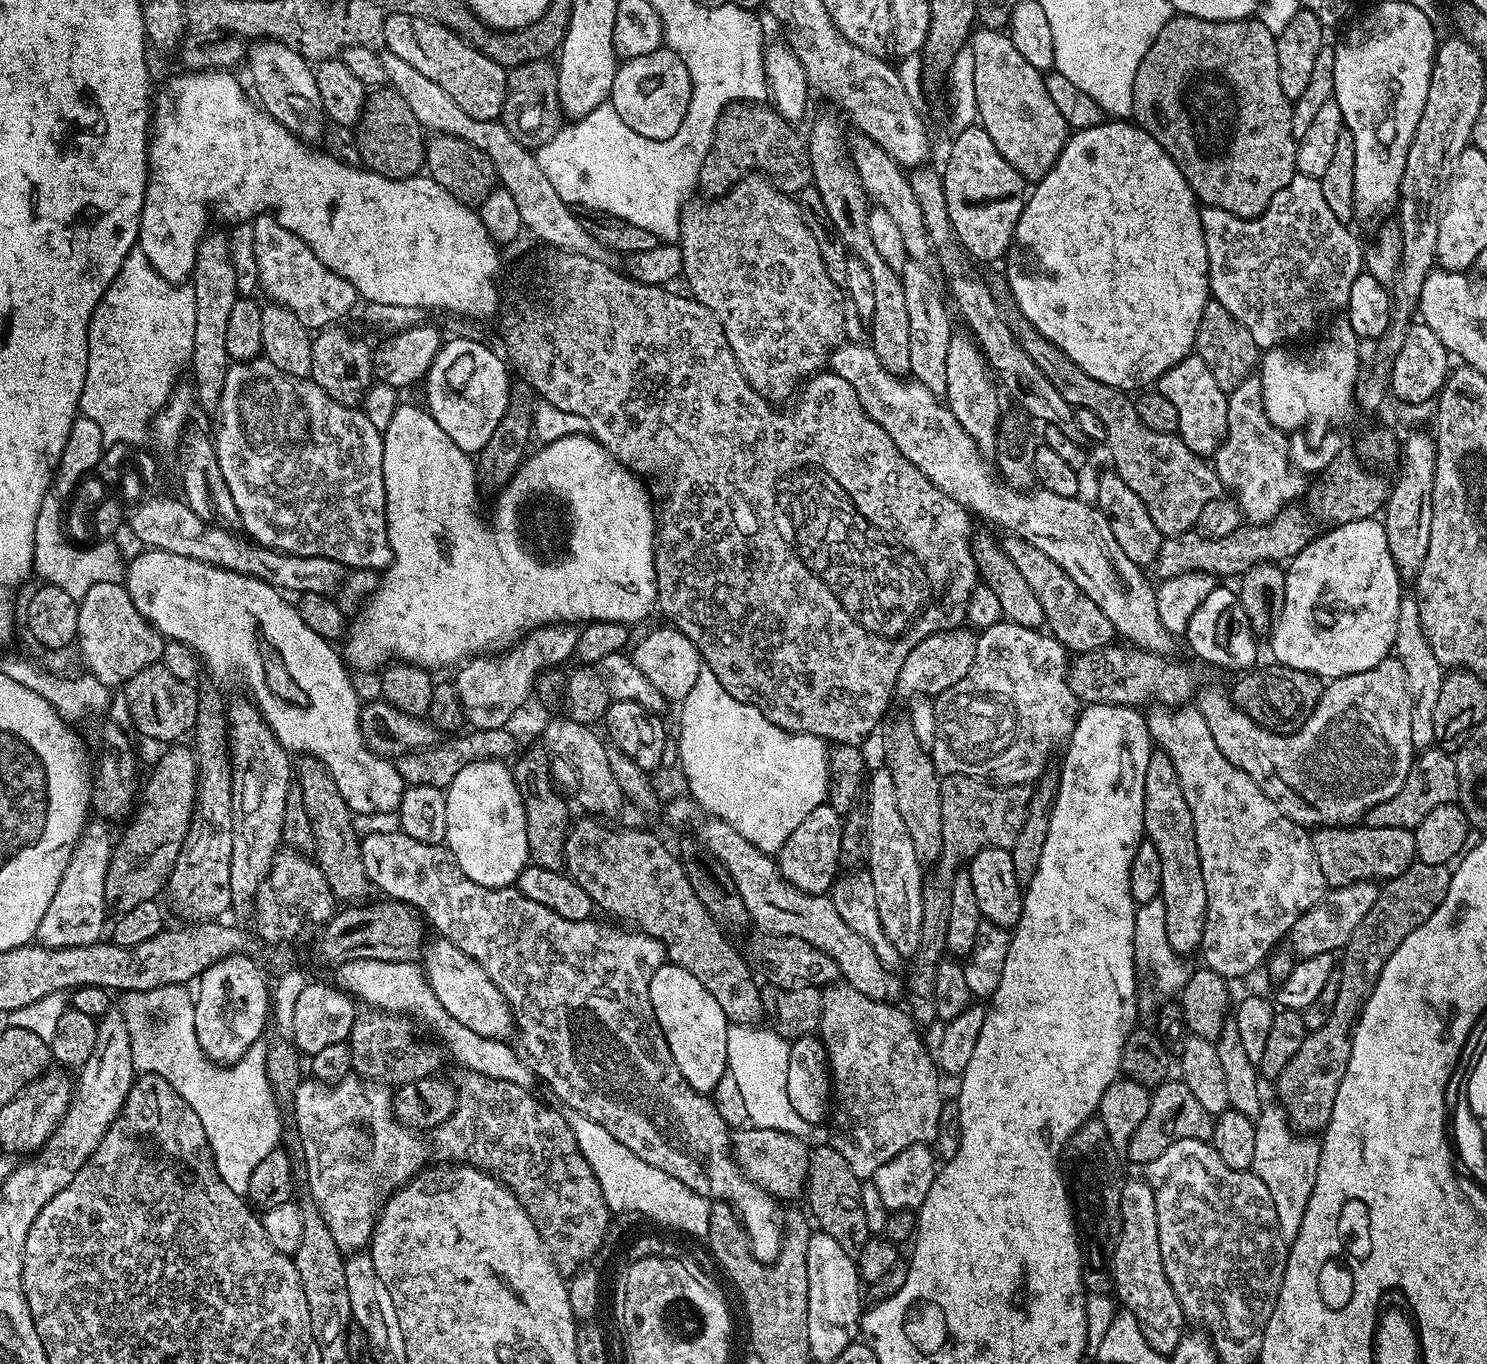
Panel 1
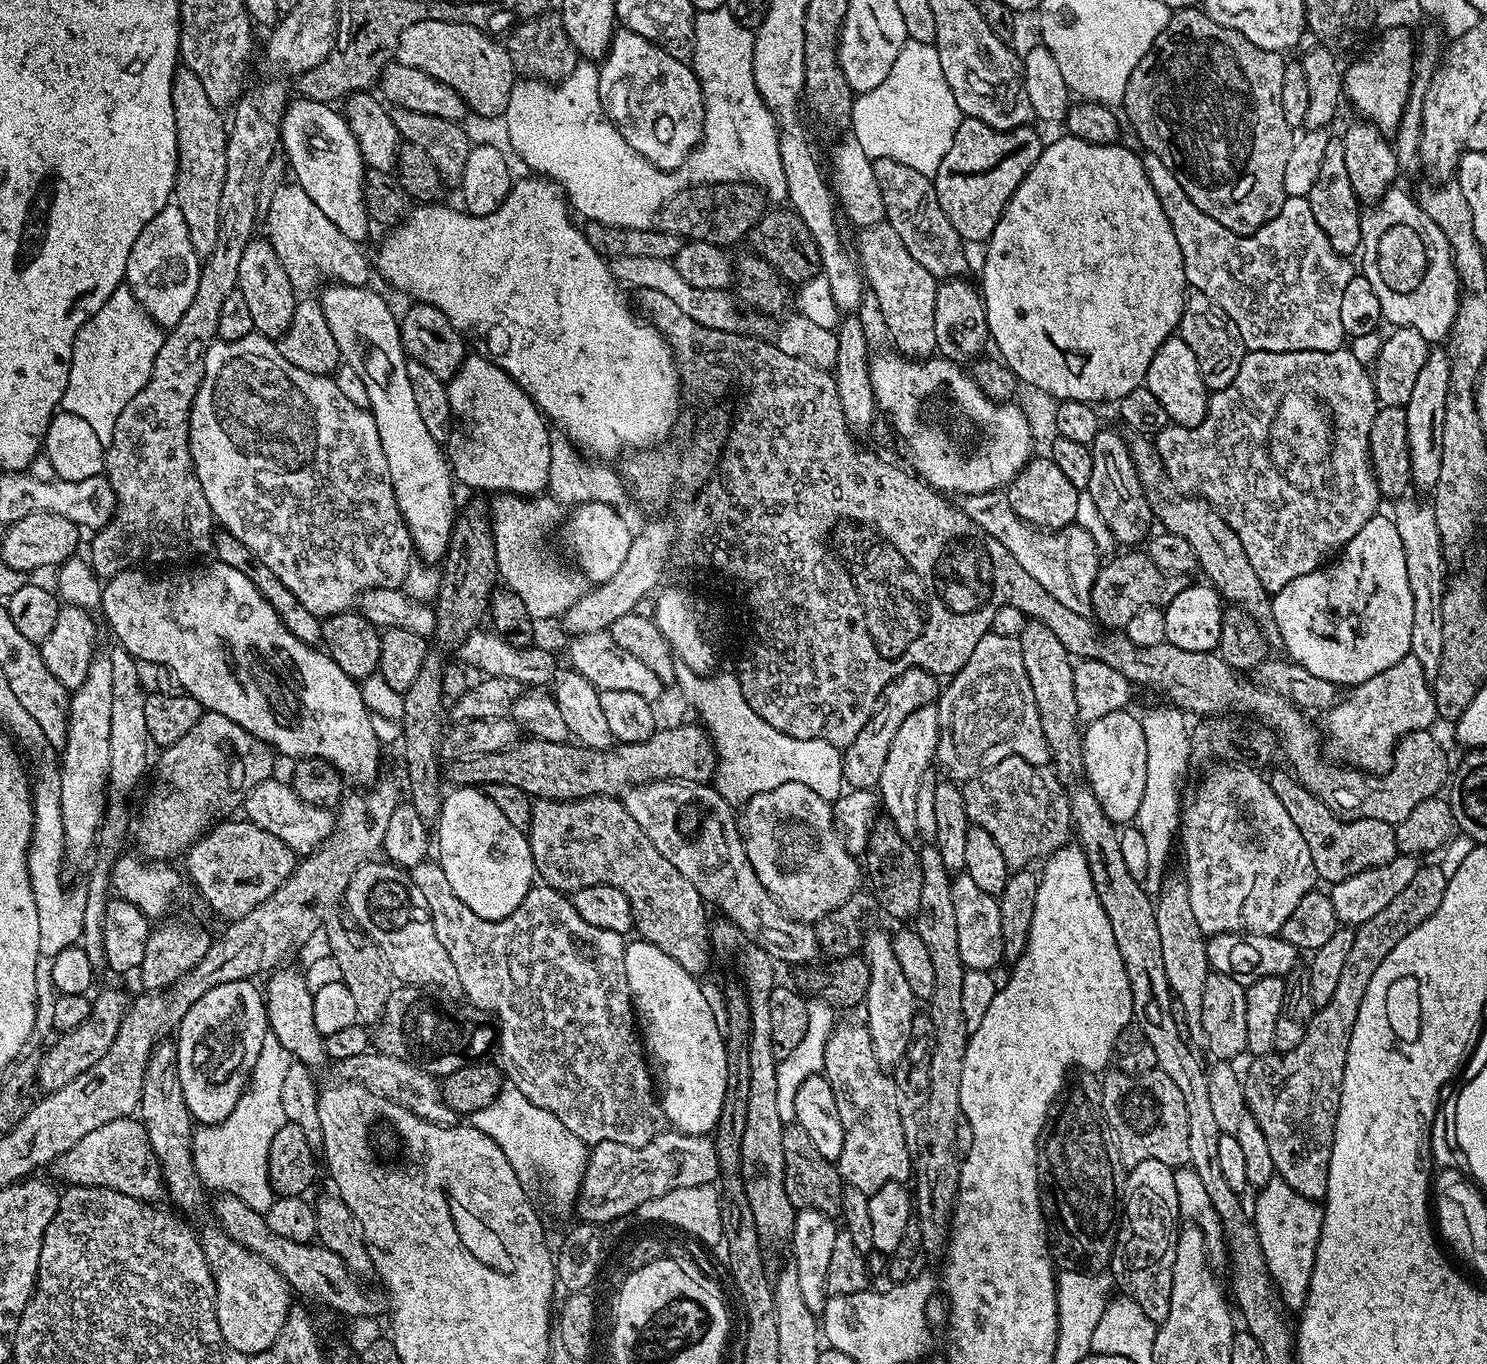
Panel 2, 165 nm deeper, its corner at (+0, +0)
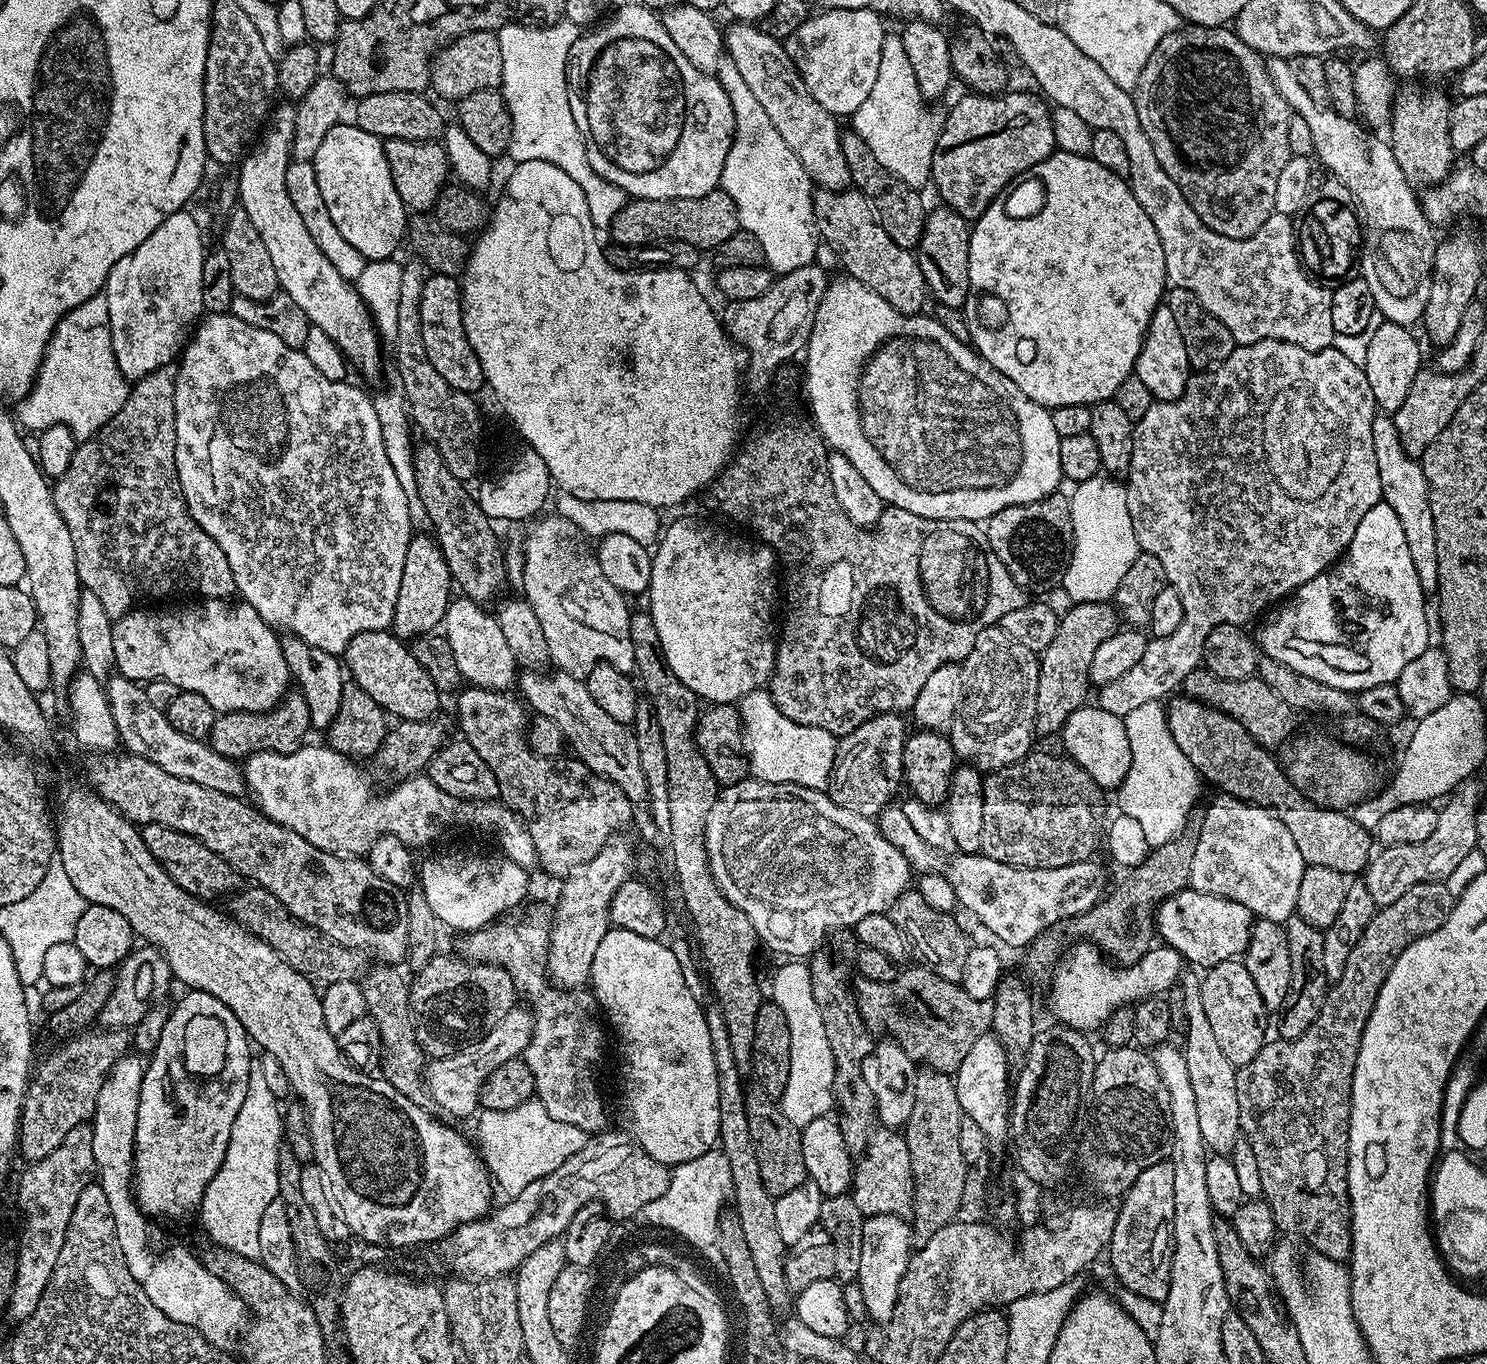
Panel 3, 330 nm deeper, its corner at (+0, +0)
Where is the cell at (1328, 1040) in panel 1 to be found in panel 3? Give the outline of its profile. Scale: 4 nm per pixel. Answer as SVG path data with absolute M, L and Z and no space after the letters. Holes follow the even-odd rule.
M1431 880L1418 886L1410 886L1410 890L1406 890L1406 894L1402 894L1402 898L1397 898L1395 902L1390 902L1390 906L1385 908L1377 907L1374 918L1370 918L1370 926L1366 926L1362 938L1358 938L1350 950L1350 959L1348 959L1346 967L1342 970L1342 978L1331 981L1328 995L1325 996L1322 1002L1322 1010L1318 1014L1318 1018L1314 1018L1310 1030L1306 1030L1306 1034L1302 1034L1293 1040L1269 1039L1265 1043L1264 1048L1258 1050L1256 1057L1248 1064L1243 1064L1237 1071L1240 1130L1243 1139L1248 1140L1250 1144L1250 1150L1254 1150L1254 1159L1258 1162L1258 1178L1262 1178L1262 1198L1272 1207L1272 1217L1277 1229L1281 1233L1289 1232L1290 1235L1297 1236L1300 1240L1305 1240L1312 1247L1309 1249L1313 1253L1325 1256L1331 1260L1344 1262L1352 1254L1352 1233L1350 1231L1352 1207L1348 1204L1348 1123L1350 1122L1350 1106L1352 1105L1352 1075L1354 1074L1354 1066L1356 1065L1358 1050L1362 1042L1362 1034L1366 1030L1366 1022L1370 1018L1370 1010L1374 1010L1374 1002L1378 998L1378 990L1382 990L1382 982L1386 982L1386 978L1390 974L1398 954L1402 954L1402 950L1406 950L1406 946L1410 946L1410 942L1414 942L1418 938L1438 930L1438 926L1442 926L1442 922L1446 922L1446 918L1450 918L1450 910L1453 903L1454 897L1447 890L1446 884L1438 880Z

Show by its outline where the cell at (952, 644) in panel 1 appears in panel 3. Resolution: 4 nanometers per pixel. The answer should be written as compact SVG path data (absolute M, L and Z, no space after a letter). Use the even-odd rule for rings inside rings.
M879 712L839 741L826 791L842 810L876 818L893 803L892 795L902 788L904 778L904 718L899 712Z

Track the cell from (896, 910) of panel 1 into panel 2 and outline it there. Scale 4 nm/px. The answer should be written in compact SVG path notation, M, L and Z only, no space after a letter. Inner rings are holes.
M931 703L914 710L914 714L909 714L906 722L898 726L894 734L894 742L890 742L890 754L886 754L886 762L882 766L878 793L883 815L886 814L892 819L891 827L905 838L917 835L918 786L922 777L930 770L930 765L935 761L939 737L938 710L936 704Z

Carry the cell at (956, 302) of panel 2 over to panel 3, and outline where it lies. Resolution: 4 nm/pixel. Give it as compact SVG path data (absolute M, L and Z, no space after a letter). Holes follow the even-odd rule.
M939 206L924 217L922 238L914 255L920 264L928 295L939 306L963 309L968 297L968 271L970 270L969 221L964 220L953 208Z

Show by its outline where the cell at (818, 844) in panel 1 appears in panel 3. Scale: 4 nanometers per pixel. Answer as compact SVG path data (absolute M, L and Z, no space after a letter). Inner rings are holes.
M896 804L880 812L876 825L917 873L929 871L945 877L952 886L955 901L970 910L994 937L1012 948L1023 949L1052 929L1050 927L1057 921L1065 923L1092 909L1107 889L1106 872L1096 860L1083 860L1064 867L1014 867L981 852L951 855L931 849L915 833L903 807Z

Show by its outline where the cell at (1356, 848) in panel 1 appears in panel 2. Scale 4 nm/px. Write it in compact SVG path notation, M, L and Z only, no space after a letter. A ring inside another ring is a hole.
M1291 771L1276 772L1270 776L1274 794L1286 806L1291 821L1306 838L1317 877L1327 885L1334 885L1364 869L1385 865L1399 855L1396 829L1393 825L1377 820L1340 820L1306 786L1302 786Z

